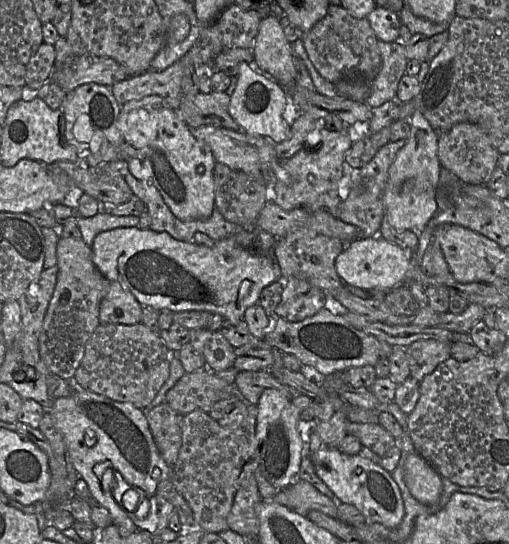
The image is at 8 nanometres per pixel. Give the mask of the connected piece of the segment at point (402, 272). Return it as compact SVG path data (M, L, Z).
M361 237L350 242L335 260L337 274L346 283L363 290L390 291L409 281L411 272L411 253L379 237Z

